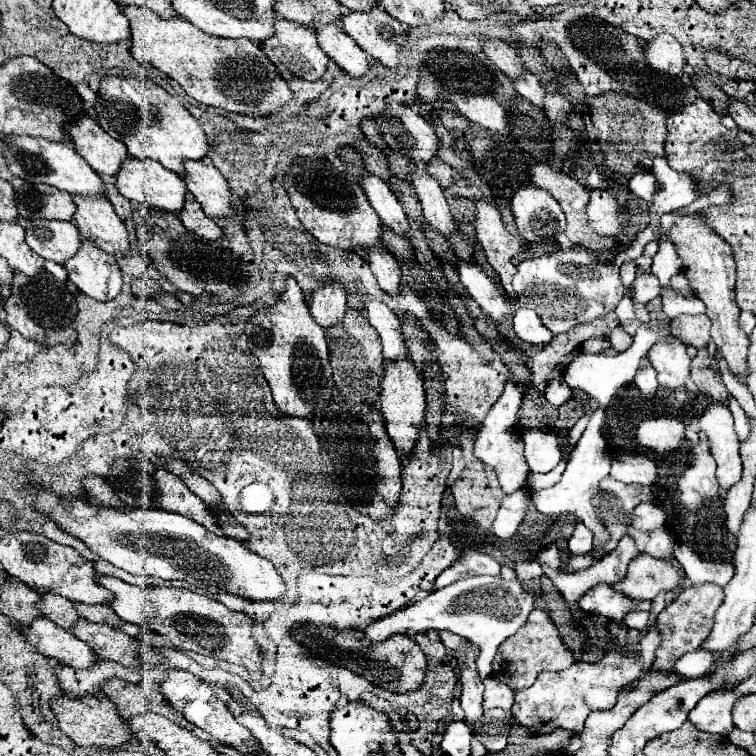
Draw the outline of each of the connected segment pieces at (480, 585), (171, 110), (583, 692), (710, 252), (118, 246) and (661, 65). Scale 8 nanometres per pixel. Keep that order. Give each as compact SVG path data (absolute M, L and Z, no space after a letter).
M473 576L473 578L467 578L467 580L457 580L453 582L451 586L445 586L441 590L435 590L431 592L425 600L409 606L409 608L403 608L403 610L395 610L391 614L387 614L385 618L381 618L379 622L367 626L363 630L363 640L361 644L371 644L371 642L381 642L385 638L389 638L391 634L407 634L409 630L413 632L427 632L427 630L449 630L457 636L463 636L465 640L469 640L471 644L475 644L479 648L479 654L476 665L481 678L489 678L492 675L492 662L497 648L501 646L501 642L505 642L509 636L513 636L527 620L527 614L523 614L523 606L515 606L515 592L513 592L513 586L511 586L511 580L503 580L503 578L497 578L497 576Z
M105 76L97 92L95 112L103 130L121 140L131 156L157 160L171 172L183 172L183 158L201 160L209 152L201 124L177 98L173 98L153 80Z
M653 626L643 642L643 652L625 654L621 650L611 650L607 658L599 662L575 662L571 668L561 672L541 672L531 688L525 688L515 694L515 704L511 708L513 722L527 728L529 734L549 734L555 728L569 730L573 734L581 734L587 716L593 710L609 710L617 702L619 690L639 680L645 674L655 658L655 650L661 644L659 630Z
M693 214L693 218L677 220L669 230L669 238L679 258L683 260L683 274L689 278L689 284L695 296L703 300L703 304L707 306L707 316L713 322L711 338L715 340L729 368L745 382L745 374L747 374L745 356L747 356L749 338L745 332L739 330L739 324L737 324L741 310L735 304L735 260L733 260L731 246L697 214Z
M73 196L73 202L77 206L73 214L73 222L83 238L95 242L101 250L109 254L129 252L127 230L119 220L119 216L113 212L113 206L107 198Z
M659 34L647 44L643 44L643 54L649 66L655 70L667 72L671 76L681 76L683 66L685 66L685 52L681 44L669 36L669 34Z

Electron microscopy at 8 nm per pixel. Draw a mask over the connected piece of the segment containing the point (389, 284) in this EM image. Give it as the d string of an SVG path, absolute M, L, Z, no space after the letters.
M373 246L373 250L365 250L365 252L369 256L367 264L371 266L371 272L377 278L379 286L387 294L395 296L399 290L399 284L401 284L401 270L399 270L399 264L393 258L393 254L387 252L383 246Z

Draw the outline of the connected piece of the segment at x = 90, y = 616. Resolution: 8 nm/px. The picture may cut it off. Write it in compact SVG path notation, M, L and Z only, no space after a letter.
M75 604L75 610L89 622L101 622L101 624L109 624L113 628L119 628L123 624L123 620L117 620L117 614L113 610L109 610L107 604Z

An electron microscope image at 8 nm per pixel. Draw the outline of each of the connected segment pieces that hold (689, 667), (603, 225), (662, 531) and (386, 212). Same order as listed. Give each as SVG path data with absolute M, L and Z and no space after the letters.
M695 650L695 652L689 652L685 654L677 664L675 664L675 670L681 678L687 678L687 680L695 680L695 678L703 678L705 672L711 668L711 664L717 660L715 654L711 652L705 652L705 650Z
M603 190L591 192L587 216L597 234L603 234L603 236L619 234L619 206L609 192L603 192Z
M659 528L651 532L651 540L647 542L645 552L649 552L655 558L665 558L669 560L673 554L673 538L667 532L667 528Z
M365 172L361 176L361 188L365 190L365 196L369 198L369 204L375 208L381 222L385 222L397 234L405 236L407 230L409 230L409 222L407 222L407 216L405 216L401 204L397 202L395 194L391 192L389 184L383 182L381 178L377 178L375 174Z

